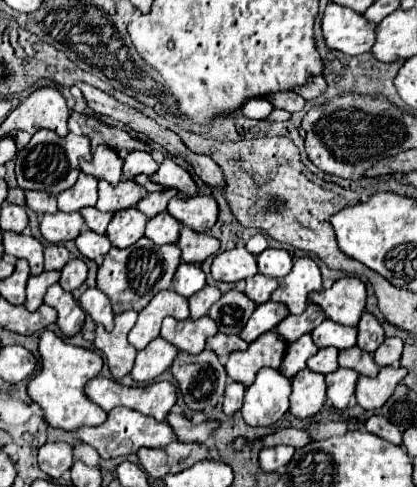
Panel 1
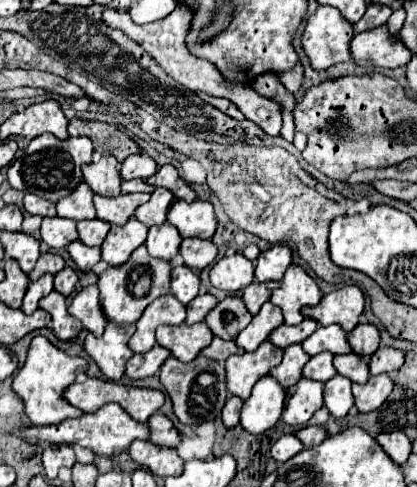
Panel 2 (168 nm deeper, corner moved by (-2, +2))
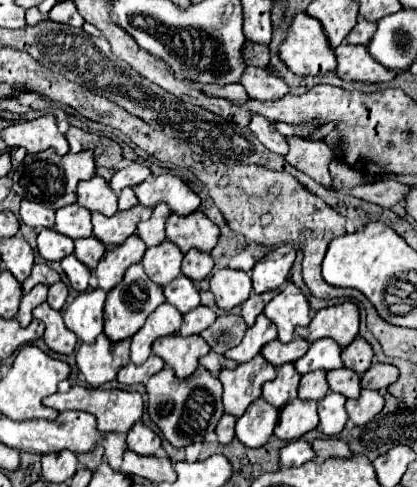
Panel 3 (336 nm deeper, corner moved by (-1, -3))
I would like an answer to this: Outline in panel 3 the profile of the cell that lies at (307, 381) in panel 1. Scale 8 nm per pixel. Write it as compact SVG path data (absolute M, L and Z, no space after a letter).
M292 400L292 404L286 404L280 410L280 420L276 424L274 434L288 442L288 440L298 440L306 432L318 426L318 402L316 400Z

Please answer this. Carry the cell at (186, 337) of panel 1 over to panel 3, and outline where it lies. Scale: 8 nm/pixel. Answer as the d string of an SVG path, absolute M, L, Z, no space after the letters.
M180 334L162 336L152 344L152 352L160 356L176 372L178 378L190 376L196 370L198 360L208 354L208 350L210 346L198 334L186 338Z

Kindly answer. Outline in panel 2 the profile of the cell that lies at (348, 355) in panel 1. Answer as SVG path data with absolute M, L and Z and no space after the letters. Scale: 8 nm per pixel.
M337 355L333 359L333 365L339 375L351 379L353 383L365 383L369 379L369 369L367 369L367 357L361 355Z

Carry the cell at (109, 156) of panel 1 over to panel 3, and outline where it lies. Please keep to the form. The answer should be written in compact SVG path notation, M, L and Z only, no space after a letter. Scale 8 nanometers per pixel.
M92 176L92 180L84 180L78 184L78 204L88 208L90 212L102 212L104 216L112 216L118 210L116 202L118 202L118 196L112 192L110 184L102 176Z

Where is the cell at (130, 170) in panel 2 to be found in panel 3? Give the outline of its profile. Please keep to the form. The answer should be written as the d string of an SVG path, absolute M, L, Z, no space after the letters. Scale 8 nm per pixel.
M130 162L128 166L116 170L116 174L112 176L110 180L110 188L118 194L122 188L126 186L136 186L140 182L144 182L146 178L150 176L150 168L146 164L140 164L140 162Z

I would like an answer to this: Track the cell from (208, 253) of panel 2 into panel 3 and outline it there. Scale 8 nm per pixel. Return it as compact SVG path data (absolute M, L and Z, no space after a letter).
M196 248L188 250L182 260L182 274L190 280L204 280L214 268L214 260L208 252L200 252Z

